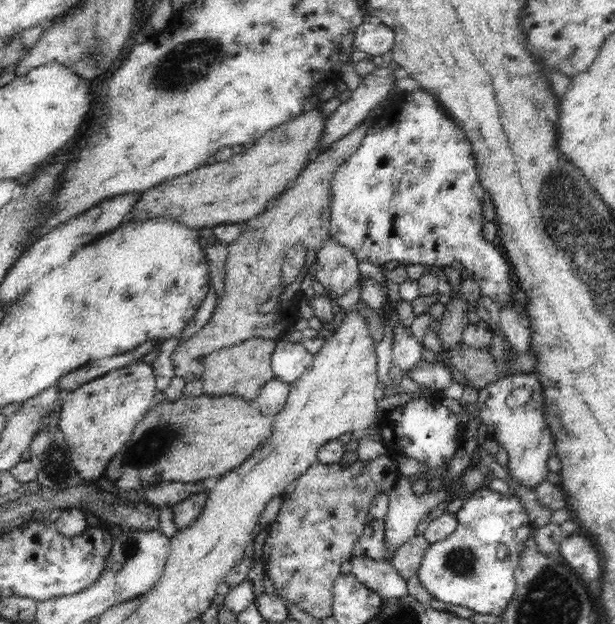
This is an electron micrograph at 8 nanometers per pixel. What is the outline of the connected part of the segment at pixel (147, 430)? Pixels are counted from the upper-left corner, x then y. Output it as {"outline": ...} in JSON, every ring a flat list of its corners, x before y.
{"outline":[[236,395,165,400,151,407,136,424,125,448,106,464,104,477,120,491,158,482,212,482,254,454,270,436,274,419]]}

